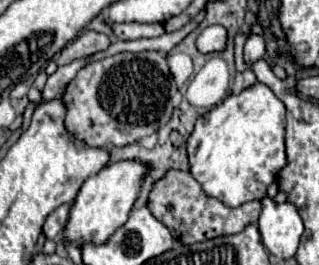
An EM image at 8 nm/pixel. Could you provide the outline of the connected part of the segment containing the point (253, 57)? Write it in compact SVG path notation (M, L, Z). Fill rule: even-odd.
M250 35L246 39L246 45L244 45L244 61L246 63L254 63L254 61L262 59L264 53L266 53L264 37L262 35Z

